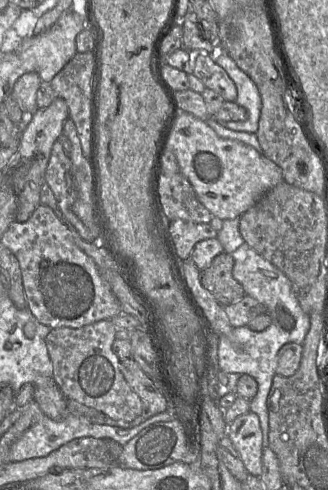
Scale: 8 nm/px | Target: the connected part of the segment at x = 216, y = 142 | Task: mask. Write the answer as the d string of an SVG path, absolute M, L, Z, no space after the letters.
M182 112L174 123L166 150L177 159L180 173L193 187L198 200L222 220L239 218L283 180L281 168L253 147L224 139L195 116Z

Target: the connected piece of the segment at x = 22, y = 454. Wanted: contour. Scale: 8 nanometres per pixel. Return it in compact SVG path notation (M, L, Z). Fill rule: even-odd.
M170 406L166 411L152 416L143 421L141 424L132 428L99 425L91 423L83 418L78 418L72 414L68 414L65 419L61 421L54 421L44 415L44 417L37 424L29 428L22 435L22 437L11 447L9 452L9 462L20 462L27 459L46 457L51 452L59 449L64 444L74 439L83 437L93 437L96 439L111 439L120 444L121 446L124 446L148 426L156 422L167 422L172 420L175 420L175 415L170 409Z

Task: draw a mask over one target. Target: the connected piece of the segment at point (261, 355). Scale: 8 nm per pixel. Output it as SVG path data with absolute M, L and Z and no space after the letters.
M246 242L231 253L234 259L233 277L242 285L245 294L255 298L266 307L271 324L263 331L253 331L248 326L234 327L224 335L219 335L218 361L224 372L248 374L258 384L257 394L250 400L250 411L259 417L262 430L263 449L268 446L269 417L267 398L276 374L278 351L286 343L303 344L310 328L310 318L305 313L286 275L271 262L251 248Z

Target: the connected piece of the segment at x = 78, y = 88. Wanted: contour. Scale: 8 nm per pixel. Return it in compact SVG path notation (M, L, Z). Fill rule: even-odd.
M90 52L76 53L74 57L65 65L65 67L48 82L41 82L36 94L36 103L38 109L49 107L55 99L63 99L69 112L69 118L75 123L77 133L81 142L82 151L87 161L91 155L90 142L90 100L92 94L92 82L94 79L95 65L93 56Z

